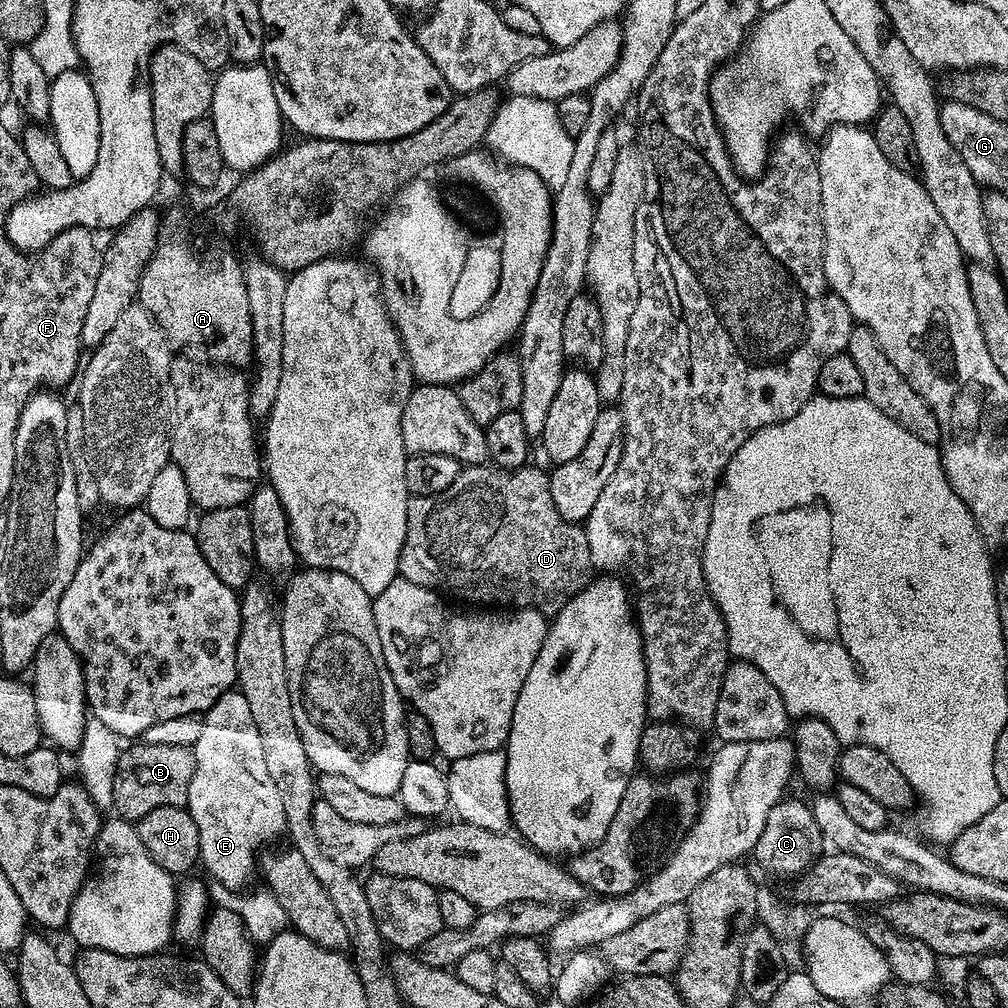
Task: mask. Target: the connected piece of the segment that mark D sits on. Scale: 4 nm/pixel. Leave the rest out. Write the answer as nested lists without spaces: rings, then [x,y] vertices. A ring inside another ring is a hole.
[[[464,466],[461,467],[458,478],[442,494],[433,496],[413,496],[408,501],[408,513],[406,514],[406,538],[400,555],[399,575],[405,580],[414,582],[423,588],[430,588],[437,593],[449,592],[460,600],[469,600],[472,606],[495,606],[500,610],[515,610],[517,608],[533,608],[535,612],[541,612],[546,618],[551,618],[570,602],[593,579],[594,569],[592,555],[590,554],[590,542],[586,542],[586,534],[583,527],[575,520],[562,518],[558,514],[558,506],[554,506],[554,498],[550,494],[549,473],[540,468],[525,466],[505,470],[495,466]]]

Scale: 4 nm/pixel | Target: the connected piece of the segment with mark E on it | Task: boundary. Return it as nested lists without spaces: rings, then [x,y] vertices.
[[[239,690],[223,692],[203,713],[202,719],[202,735],[194,745],[196,769],[194,778],[190,778],[190,794],[186,805],[188,813],[194,818],[194,826],[198,826],[199,863],[202,868],[204,864],[205,870],[213,876],[213,881],[233,890],[244,890],[251,885],[248,883],[252,875],[257,875],[258,853],[262,846],[271,845],[268,844],[271,840],[285,835],[288,826],[286,810],[282,806],[282,794],[278,794],[278,786],[274,778],[270,778],[270,770],[266,770],[262,737],[258,734],[258,726],[254,726],[250,705],[243,694]]]

